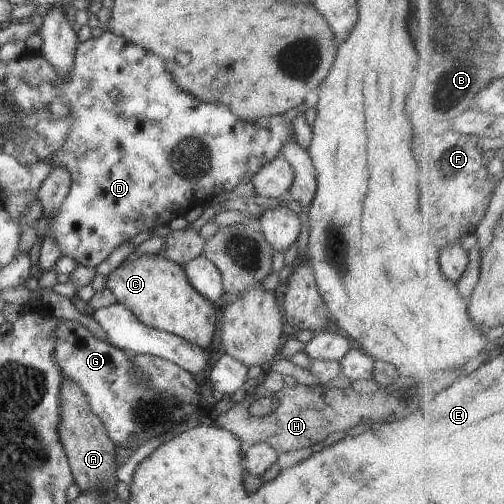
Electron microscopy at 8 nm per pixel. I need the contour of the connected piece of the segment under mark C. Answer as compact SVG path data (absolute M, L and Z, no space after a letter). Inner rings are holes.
M133 250L128 255L127 260L107 276L106 286L113 292L117 302L131 310L142 324L180 335L184 340L188 340L188 342L200 348L209 348L212 338L214 338L214 330L216 330L216 310L214 305L210 304L206 298L191 286L182 266L162 258L157 253L144 254L144 256L136 258Z

